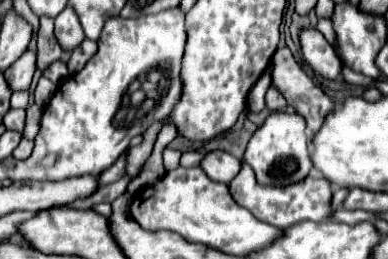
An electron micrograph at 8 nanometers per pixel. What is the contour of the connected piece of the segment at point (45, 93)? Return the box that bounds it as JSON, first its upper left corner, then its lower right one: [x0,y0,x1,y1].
[35,76,57,108]

